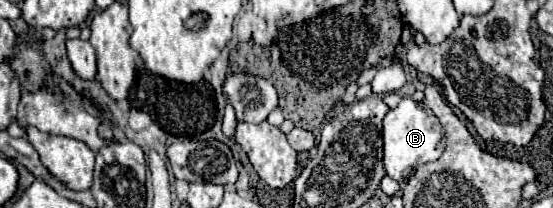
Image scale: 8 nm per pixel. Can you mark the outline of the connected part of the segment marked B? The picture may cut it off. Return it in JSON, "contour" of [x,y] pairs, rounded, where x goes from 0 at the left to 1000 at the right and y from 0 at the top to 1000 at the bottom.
{"contour":[[[729,471],[722,510],[693,567],[693,808],[700,846],[732,875],[761,788],[790,769],[797,750],[794,702],[801,702],[801,654],[801,615],[779,529],[743,471]]]}

